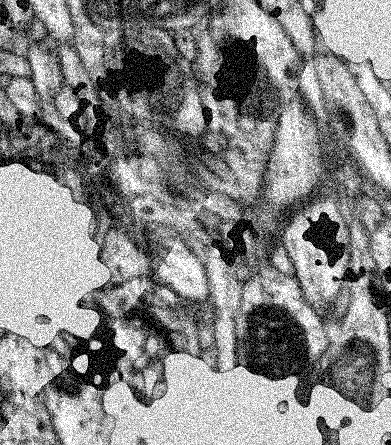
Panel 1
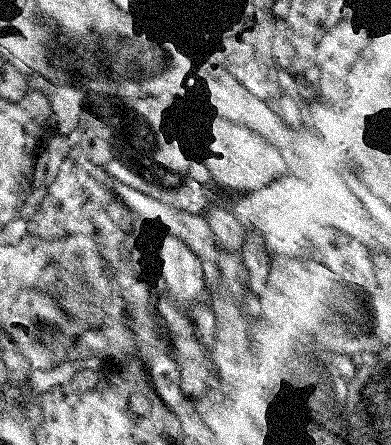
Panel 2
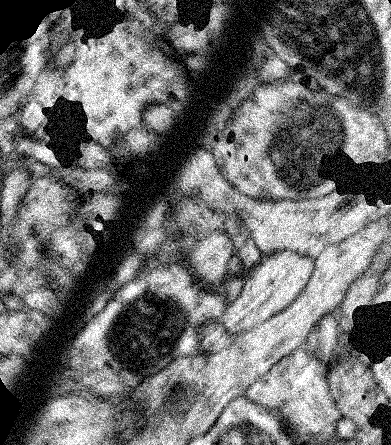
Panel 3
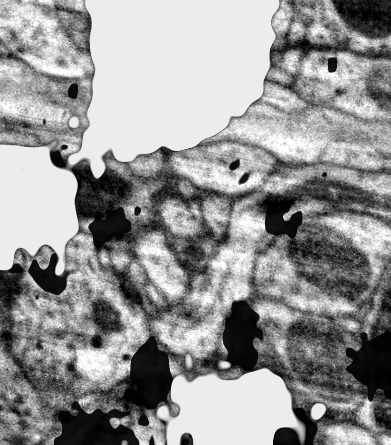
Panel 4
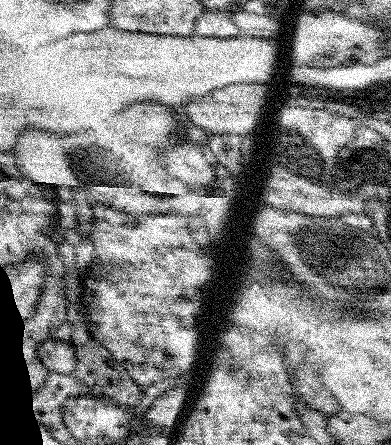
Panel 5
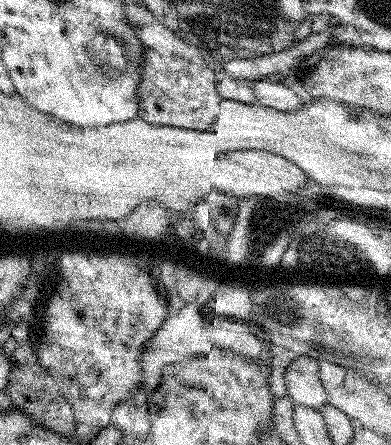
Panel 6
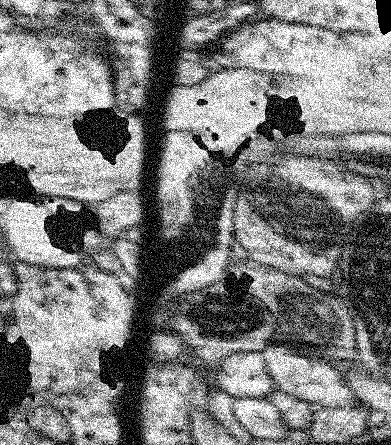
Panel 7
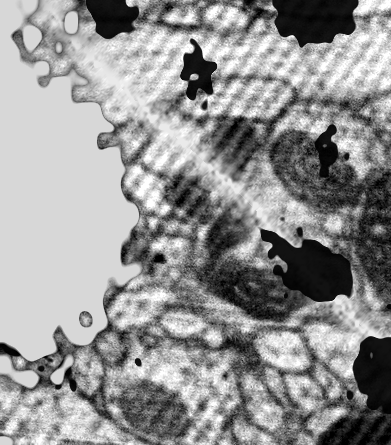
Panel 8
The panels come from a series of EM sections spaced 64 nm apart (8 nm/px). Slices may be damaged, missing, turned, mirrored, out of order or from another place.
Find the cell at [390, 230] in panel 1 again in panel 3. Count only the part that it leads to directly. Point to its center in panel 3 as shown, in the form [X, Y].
[294, 387]

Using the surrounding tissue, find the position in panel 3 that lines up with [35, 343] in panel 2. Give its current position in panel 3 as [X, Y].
[44, 188]

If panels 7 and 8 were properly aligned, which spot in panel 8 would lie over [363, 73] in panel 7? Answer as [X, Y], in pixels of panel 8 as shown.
[387, 34]

